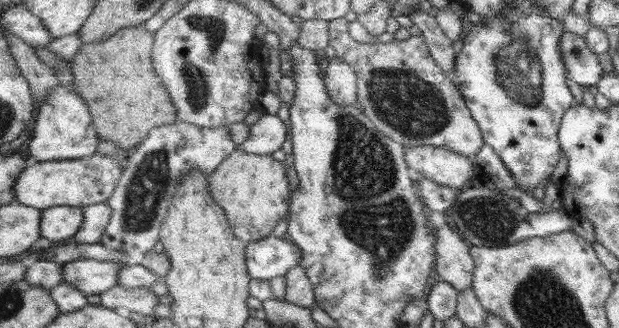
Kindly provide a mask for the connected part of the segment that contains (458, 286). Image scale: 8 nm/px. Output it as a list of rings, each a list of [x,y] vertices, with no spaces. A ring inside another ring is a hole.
[[[449,222],[435,230],[434,266],[440,280],[450,284],[458,293],[471,286],[473,279],[473,260],[469,247],[454,232]]]

